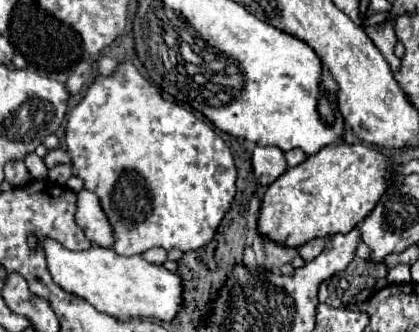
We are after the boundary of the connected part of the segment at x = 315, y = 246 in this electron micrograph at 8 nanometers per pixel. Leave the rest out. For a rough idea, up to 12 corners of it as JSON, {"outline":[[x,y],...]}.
{"outline":[[312,238],[298,248],[308,262],[324,250],[322,238]]}

